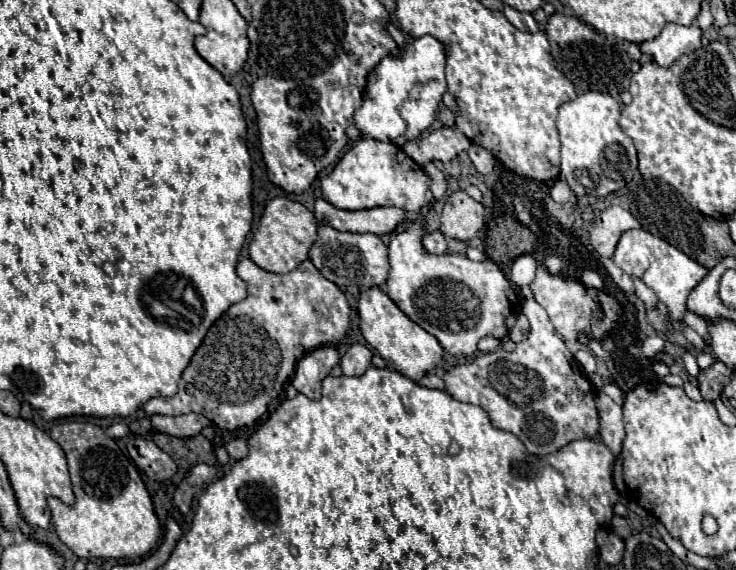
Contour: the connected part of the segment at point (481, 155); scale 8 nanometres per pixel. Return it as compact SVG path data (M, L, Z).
M472 143L472 147L468 149L468 155L470 155L470 159L472 159L474 167L478 169L478 173L488 175L488 173L492 173L492 171L494 171L496 159L494 159L494 155L492 155L488 149L484 149L482 145Z

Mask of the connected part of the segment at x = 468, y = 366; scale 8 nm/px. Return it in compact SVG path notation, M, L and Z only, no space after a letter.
M534 299L522 301L522 313L530 319L528 339L518 343L512 353L498 347L490 353L476 355L468 363L450 367L442 375L446 391L462 403L474 403L486 409L494 427L512 431L534 455L554 453L576 439L598 437L600 417L594 405L594 393L576 359L554 333L546 311Z

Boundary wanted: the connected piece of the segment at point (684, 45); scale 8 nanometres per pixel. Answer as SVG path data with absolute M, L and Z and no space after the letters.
M664 25L662 33L646 43L640 43L640 51L650 55L660 67L670 67L676 59L702 47L702 31L698 25Z

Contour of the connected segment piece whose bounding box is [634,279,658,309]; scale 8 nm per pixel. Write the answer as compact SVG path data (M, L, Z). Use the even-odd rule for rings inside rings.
M634 279L634 285L636 285L636 295L642 299L646 309L656 309L656 305L658 305L656 293L652 289L648 289L640 279Z

